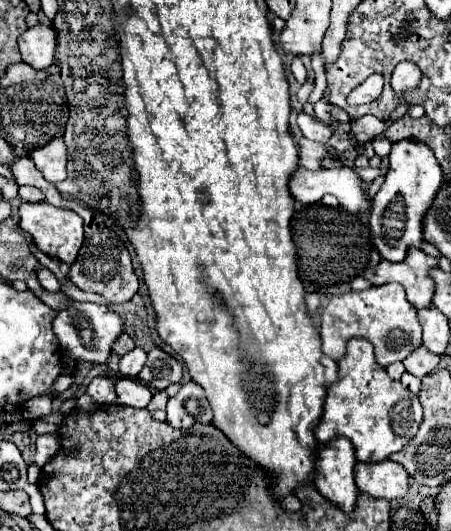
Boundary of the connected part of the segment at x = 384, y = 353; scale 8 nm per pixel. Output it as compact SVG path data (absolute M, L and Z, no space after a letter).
M390 282L382 286L370 286L362 292L346 292L334 296L326 304L320 320L322 352L338 360L346 352L346 342L356 336L372 342L376 362L382 368L386 368L392 362L402 362L422 344L422 328L416 316L416 308L406 300L404 288L400 284Z

